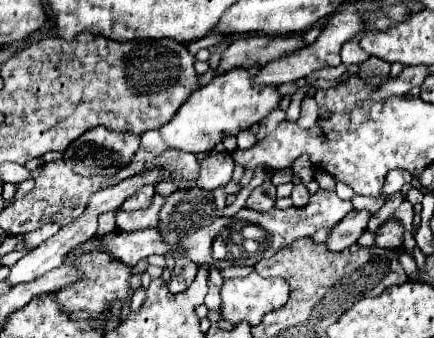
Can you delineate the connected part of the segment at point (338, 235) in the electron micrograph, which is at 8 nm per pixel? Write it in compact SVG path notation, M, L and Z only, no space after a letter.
M360 210L360 212L350 212L340 224L336 224L330 232L330 238L326 240L328 248L338 252L338 250L344 250L352 244L356 244L356 240L366 232L366 226L368 226L368 220L370 220L370 212L368 210Z

